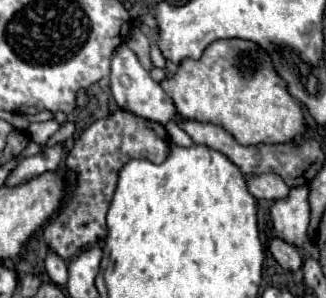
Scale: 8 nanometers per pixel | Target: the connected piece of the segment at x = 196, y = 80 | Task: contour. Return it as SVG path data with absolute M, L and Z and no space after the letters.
M215 40L209 44L199 60L185 58L177 72L161 82L163 90L173 98L177 114L185 120L197 120L197 122L211 122L217 126L223 126L227 132L231 132L237 142L243 144L281 144L289 142L291 138L303 134L305 130L305 116L301 110L301 104L287 92L285 82L277 76L273 70L271 58L265 50L261 50L255 42L247 40Z

